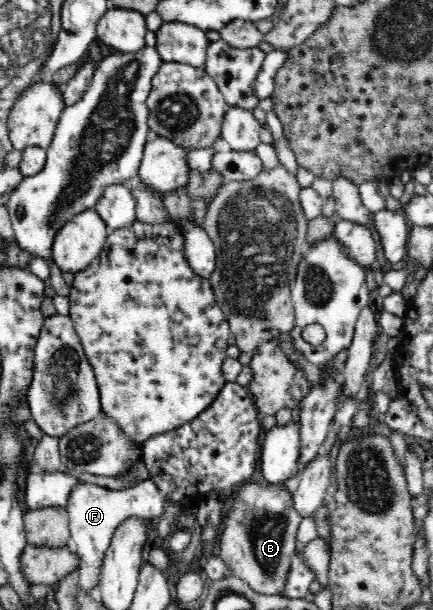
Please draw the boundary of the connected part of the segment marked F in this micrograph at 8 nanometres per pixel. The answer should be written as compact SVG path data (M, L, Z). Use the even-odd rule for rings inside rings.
M147 478L135 486L123 490L110 490L96 484L79 483L73 487L66 509L69 515L71 546L79 555L80 568L78 569L80 588L82 591L96 592L102 577L102 565L106 550L110 547L113 535L129 517L145 519L160 518L164 511L164 499L160 489Z

